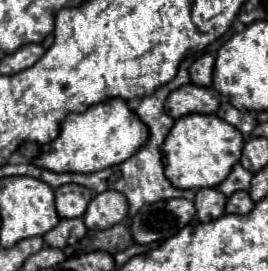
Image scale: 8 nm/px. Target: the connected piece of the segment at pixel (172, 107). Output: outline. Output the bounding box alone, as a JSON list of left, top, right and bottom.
[165,84,221,120]

